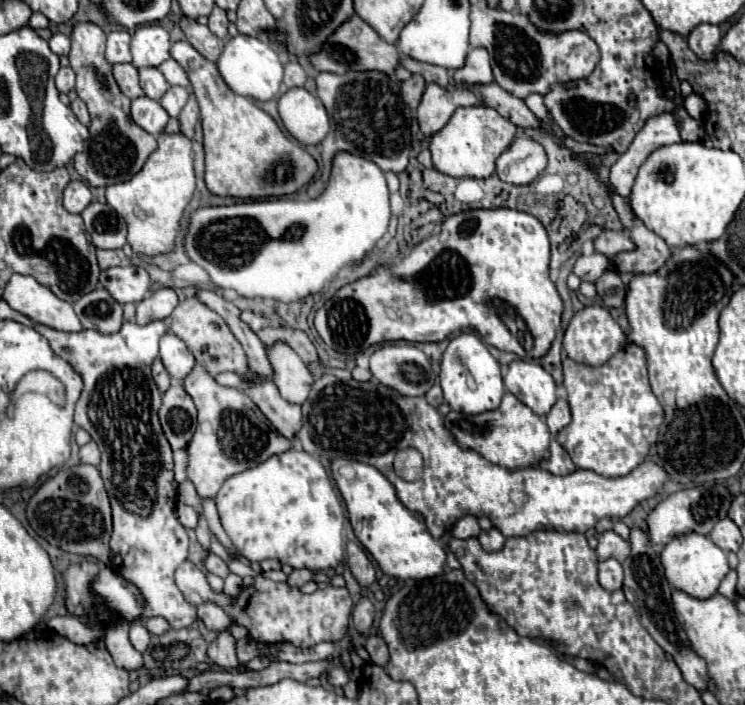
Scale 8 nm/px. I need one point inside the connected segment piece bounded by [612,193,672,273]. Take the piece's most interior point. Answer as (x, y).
(651, 251)

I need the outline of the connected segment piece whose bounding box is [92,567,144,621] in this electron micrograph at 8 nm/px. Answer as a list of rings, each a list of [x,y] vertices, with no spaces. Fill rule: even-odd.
[[[102,567],[92,589],[106,601],[110,609],[116,609],[124,619],[132,621],[140,617],[144,601],[140,603],[136,587],[128,583],[124,577],[120,577],[114,569]]]

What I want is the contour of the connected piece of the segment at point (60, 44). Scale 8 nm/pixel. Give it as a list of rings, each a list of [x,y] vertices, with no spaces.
[[[54,33],[52,39],[50,39],[50,49],[56,53],[56,55],[68,55],[70,53],[70,37],[64,35],[64,33]]]

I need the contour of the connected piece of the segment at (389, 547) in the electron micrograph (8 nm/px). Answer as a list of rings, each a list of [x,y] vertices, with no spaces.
[[[334,459],[332,477],[346,501],[348,517],[358,541],[368,549],[386,575],[396,579],[424,579],[442,573],[446,549],[428,533],[424,519],[398,501],[394,487],[378,469],[360,461]]]

